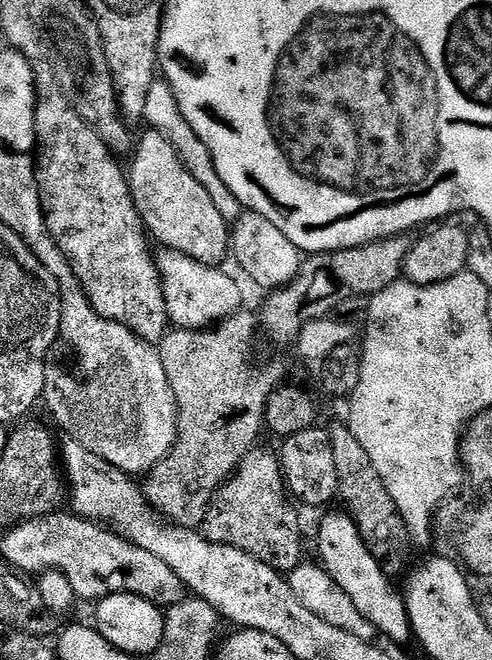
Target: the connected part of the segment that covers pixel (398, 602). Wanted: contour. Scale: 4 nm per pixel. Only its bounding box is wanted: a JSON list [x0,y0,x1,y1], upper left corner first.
[316,512,411,644]

